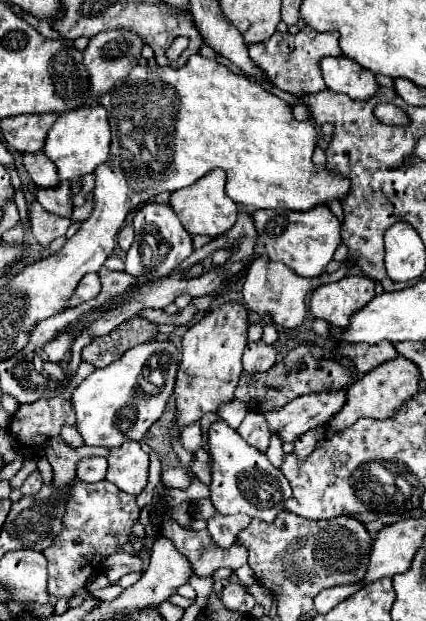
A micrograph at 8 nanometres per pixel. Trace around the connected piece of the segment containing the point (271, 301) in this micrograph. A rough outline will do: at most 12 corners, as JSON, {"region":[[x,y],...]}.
{"region":[[255,259],[245,275],[245,307],[281,327],[299,327],[307,297],[347,275],[299,277],[283,263]]}

